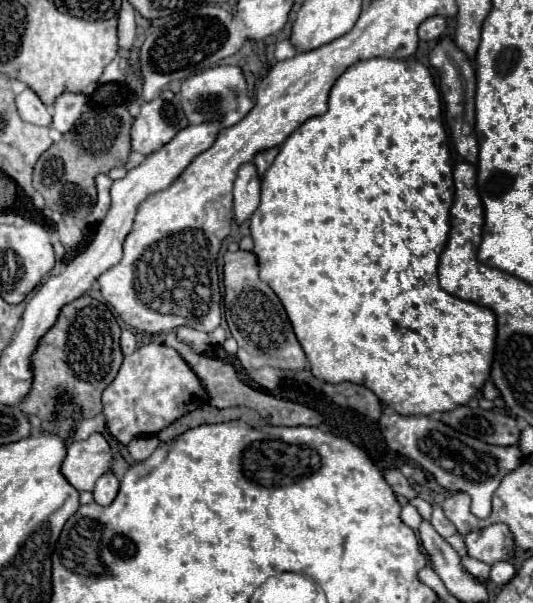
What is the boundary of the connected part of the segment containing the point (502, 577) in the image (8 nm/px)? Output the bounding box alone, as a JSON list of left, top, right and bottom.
[491,561,515,585]

